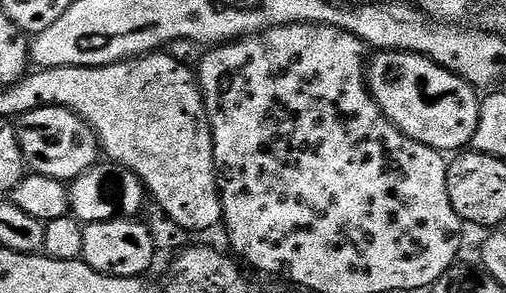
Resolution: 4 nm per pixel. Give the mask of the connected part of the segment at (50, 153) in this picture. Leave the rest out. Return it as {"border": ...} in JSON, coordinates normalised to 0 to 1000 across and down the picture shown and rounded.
{"border":[[[87,358],[32,403],[38,502],[49,532],[57,590],[93,597],[111,618],[146,618],[196,549],[196,498],[184,440],[156,392],[115,358]]]}

